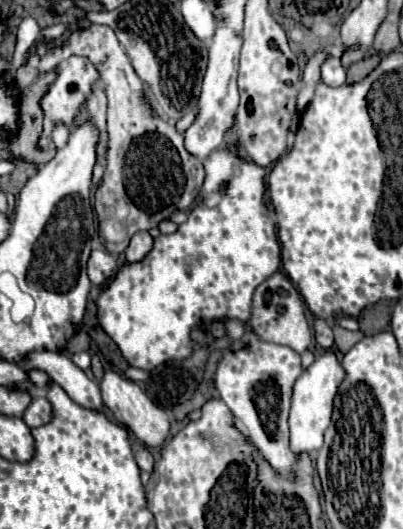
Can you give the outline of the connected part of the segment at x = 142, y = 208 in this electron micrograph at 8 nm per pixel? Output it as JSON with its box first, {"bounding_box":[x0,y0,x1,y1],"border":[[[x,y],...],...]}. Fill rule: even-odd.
{"bounding_box":[17,24,205,254],"border":[[[91,24],[83,30],[71,34],[69,44],[49,50],[43,58],[33,54],[23,68],[17,70],[17,78],[39,78],[45,72],[53,70],[61,60],[69,56],[89,58],[105,84],[109,110],[107,110],[107,168],[101,186],[95,194],[95,210],[105,214],[119,216],[125,214],[127,238],[121,244],[105,242],[105,248],[111,254],[121,254],[129,246],[129,238],[137,232],[149,232],[157,228],[163,220],[179,210],[189,210],[197,198],[205,180],[205,168],[199,158],[193,158],[185,150],[185,134],[167,122],[159,110],[147,100],[143,82],[137,78],[129,56],[117,42],[109,26]]]}

